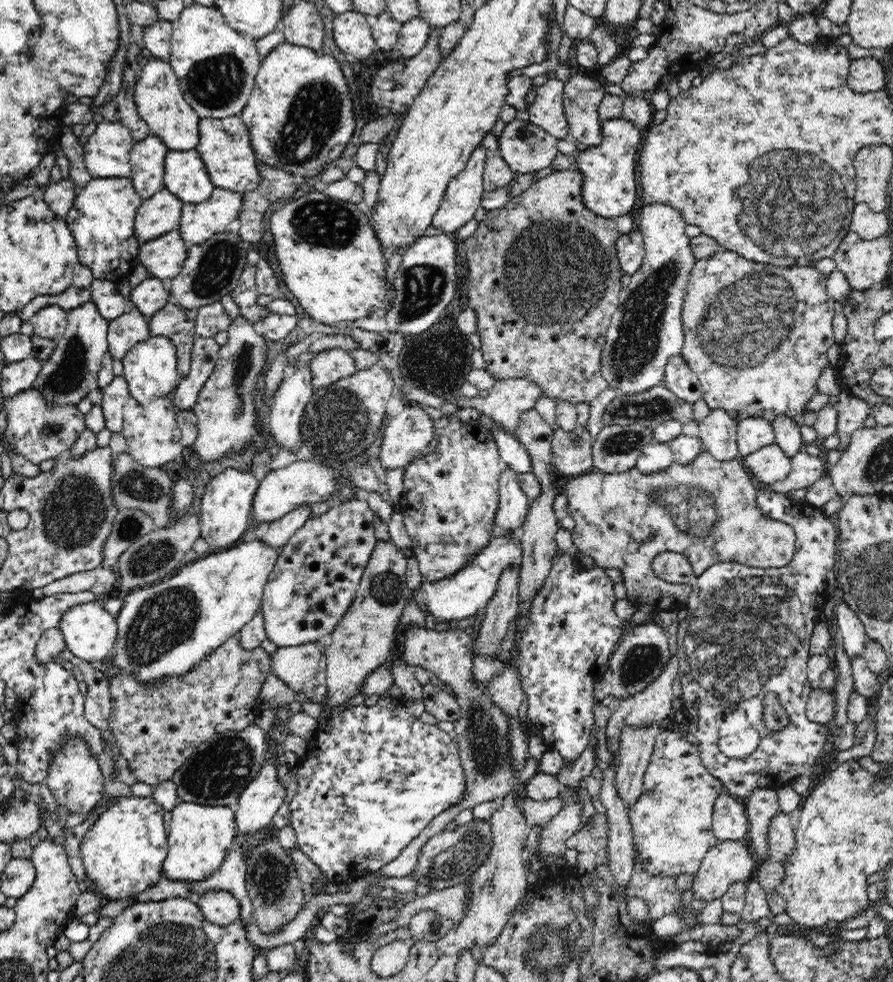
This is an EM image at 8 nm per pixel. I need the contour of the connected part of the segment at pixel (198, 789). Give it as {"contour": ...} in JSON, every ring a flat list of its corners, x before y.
{"contour":[[255,723,241,731,224,731,201,742,180,768,173,781,180,800,206,806,229,806,234,812,242,791,256,778,266,756,266,734]]}

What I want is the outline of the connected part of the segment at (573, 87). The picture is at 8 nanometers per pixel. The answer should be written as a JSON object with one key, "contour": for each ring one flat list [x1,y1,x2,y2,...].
{"contour":[[578,73,565,83,563,104,569,133,586,148,602,143,598,106,606,94,603,85,599,78]]}

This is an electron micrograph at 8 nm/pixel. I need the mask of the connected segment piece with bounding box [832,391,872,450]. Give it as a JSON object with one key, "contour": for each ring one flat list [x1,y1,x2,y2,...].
{"contour":[[841,392,834,398,833,407,838,411,838,424,836,434,839,436,839,448,845,450,850,444,854,431,864,428,866,418,872,415,872,407,846,392]]}

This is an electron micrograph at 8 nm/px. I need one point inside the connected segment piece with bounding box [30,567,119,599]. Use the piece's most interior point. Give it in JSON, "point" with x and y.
{"point":[98,581]}

